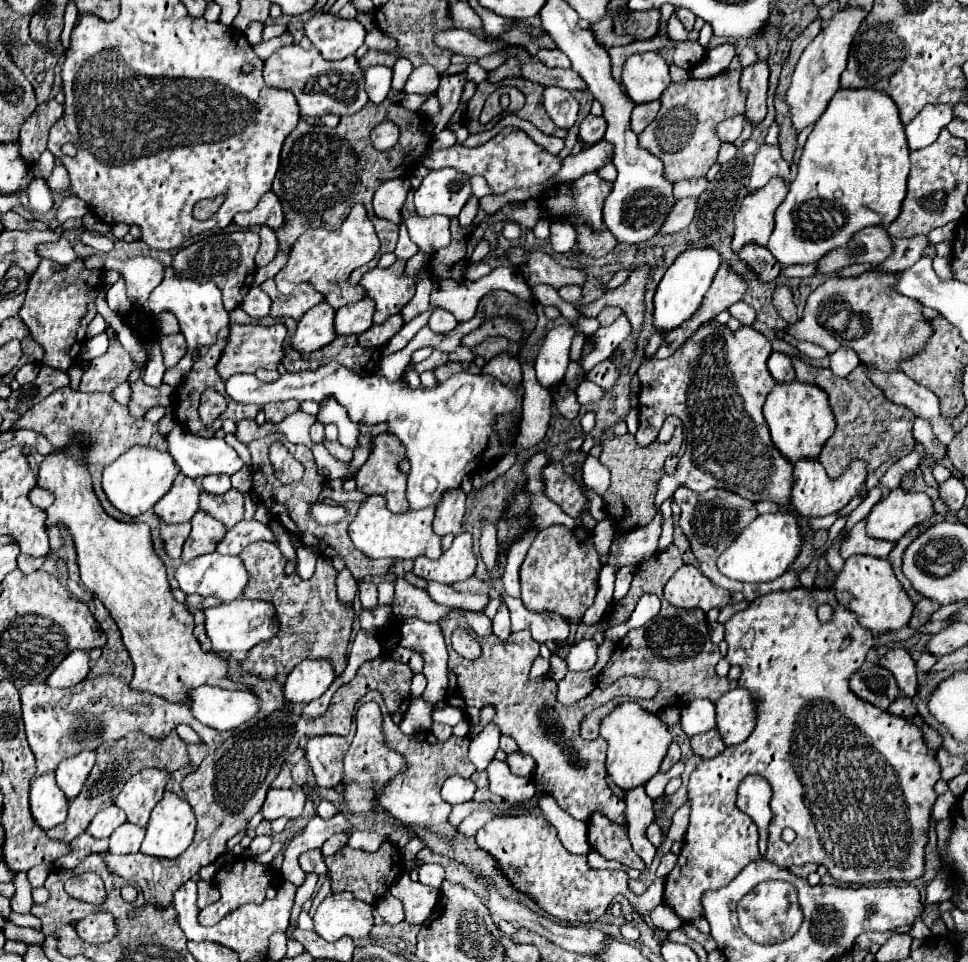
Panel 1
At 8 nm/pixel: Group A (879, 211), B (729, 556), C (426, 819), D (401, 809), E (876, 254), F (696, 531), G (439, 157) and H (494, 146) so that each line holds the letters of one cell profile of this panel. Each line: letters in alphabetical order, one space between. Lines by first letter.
A
B
C D
E
F
G H

